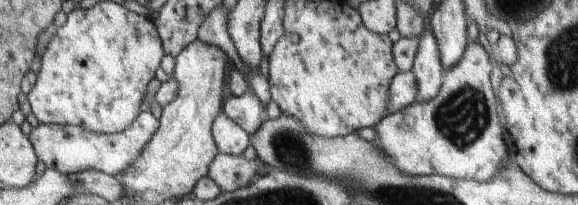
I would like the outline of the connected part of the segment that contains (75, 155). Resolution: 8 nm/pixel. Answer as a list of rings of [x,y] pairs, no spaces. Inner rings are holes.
[[[141,111],[125,132],[97,134],[91,130],[58,123],[39,123],[28,135],[37,151],[37,158],[47,169],[59,170],[65,174],[77,174],[87,170],[106,172],[109,176],[119,177],[137,162],[148,146],[149,141],[160,127],[160,119],[155,118],[149,111]]]

